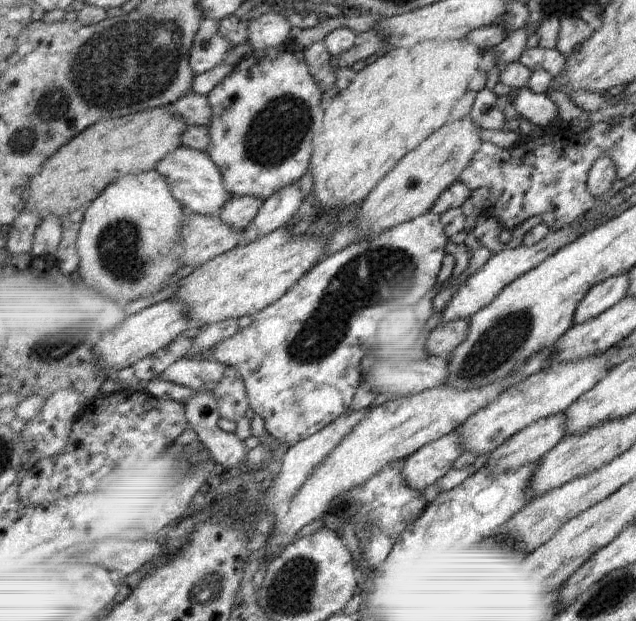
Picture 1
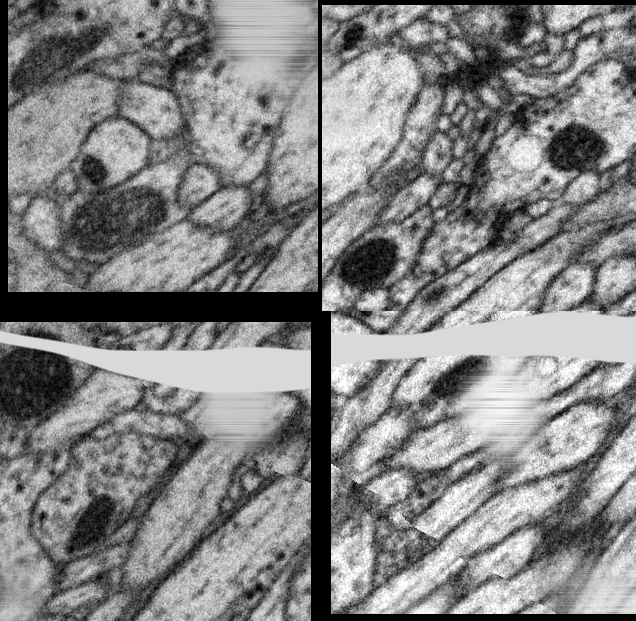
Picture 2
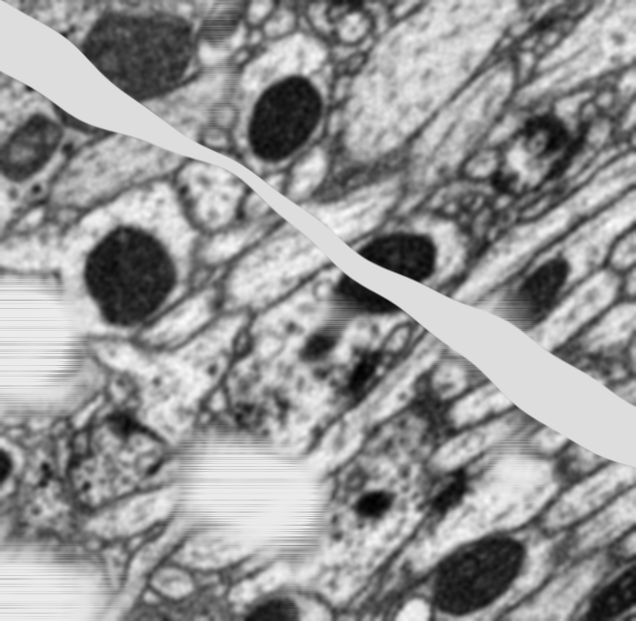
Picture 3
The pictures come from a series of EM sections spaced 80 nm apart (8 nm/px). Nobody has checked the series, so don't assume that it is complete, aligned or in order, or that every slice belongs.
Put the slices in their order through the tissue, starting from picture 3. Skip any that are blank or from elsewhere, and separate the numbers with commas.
3, 1, 2

